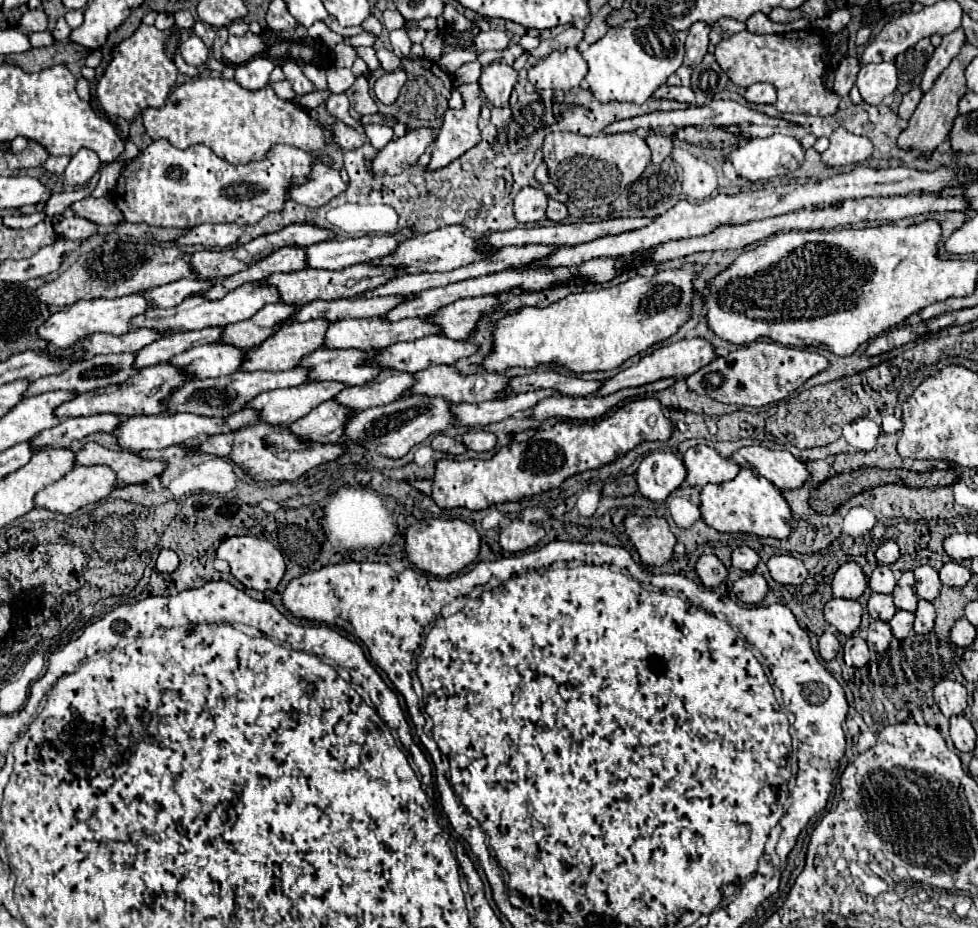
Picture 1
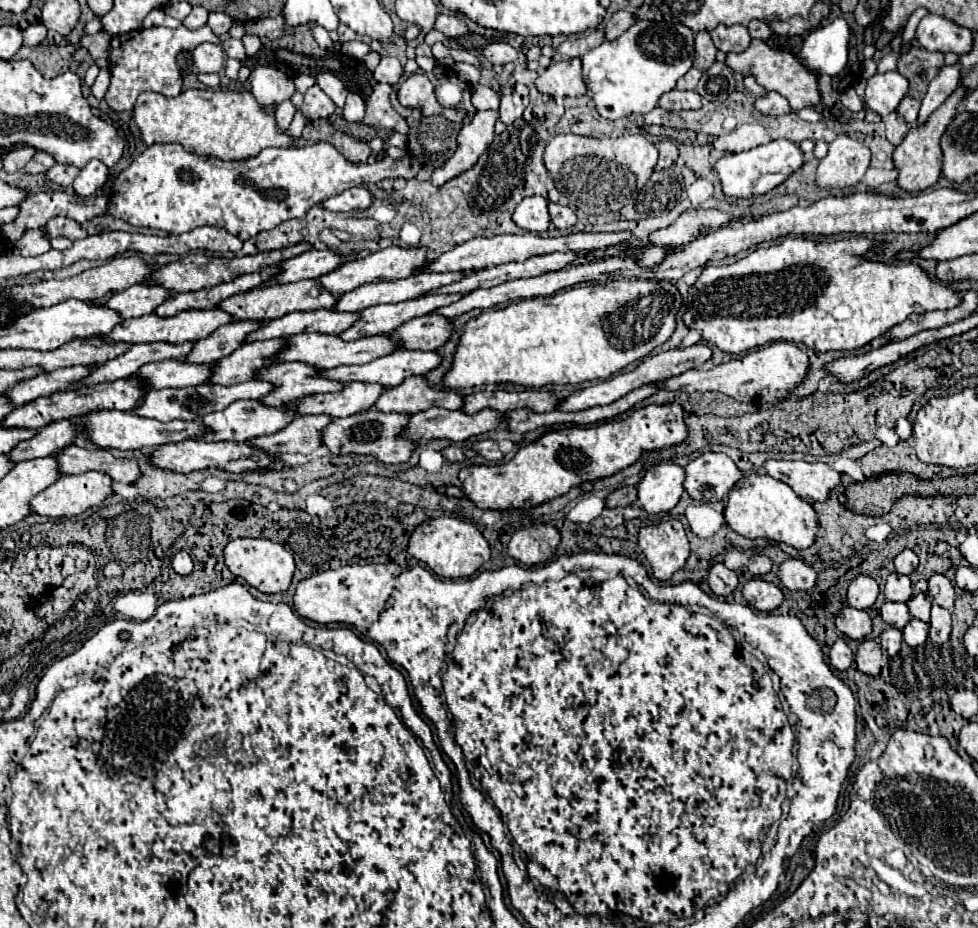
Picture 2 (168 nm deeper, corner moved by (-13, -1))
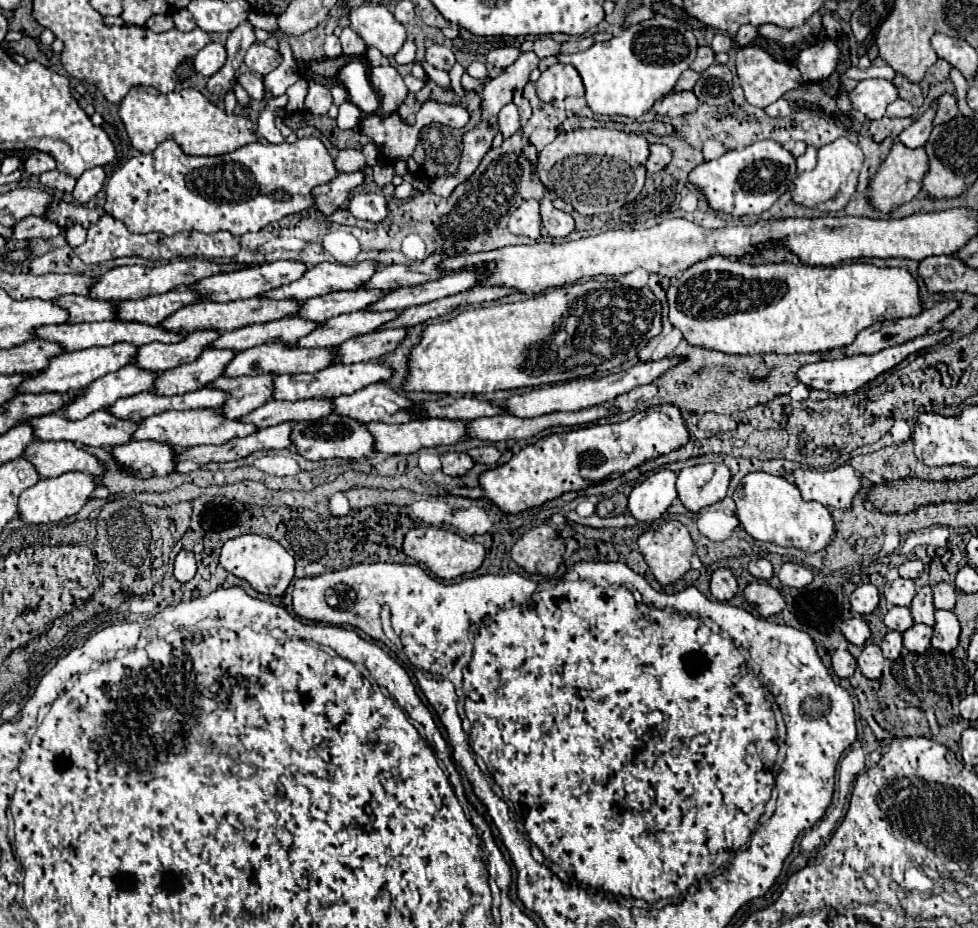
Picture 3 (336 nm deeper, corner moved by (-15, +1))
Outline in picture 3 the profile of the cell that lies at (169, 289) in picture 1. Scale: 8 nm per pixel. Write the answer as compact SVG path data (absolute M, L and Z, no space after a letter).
M62 295L54 299L68 311L68 323L90 323L90 321L112 321L116 319L116 305L112 301L90 299L86 295Z

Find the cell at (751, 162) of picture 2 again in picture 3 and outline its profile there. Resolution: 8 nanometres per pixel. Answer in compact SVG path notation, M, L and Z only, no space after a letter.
M756 141L744 149L726 151L722 157L704 161L688 173L690 185L704 195L708 205L732 217L760 215L792 185L796 177L796 159L776 141Z

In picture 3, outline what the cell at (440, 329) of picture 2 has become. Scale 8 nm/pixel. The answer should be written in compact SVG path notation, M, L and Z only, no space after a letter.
M382 329L356 339L348 339L336 347L334 363L360 363L378 361L382 355L390 353L406 335L406 329Z

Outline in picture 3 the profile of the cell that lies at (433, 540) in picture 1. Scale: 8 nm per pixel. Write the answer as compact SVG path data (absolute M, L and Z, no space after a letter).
M414 527L414 529L410 529L404 537L402 549L414 561L424 563L440 579L456 579L464 573L474 573L482 565L484 555L486 555L486 551L480 543L464 539L456 533L444 531L440 527Z

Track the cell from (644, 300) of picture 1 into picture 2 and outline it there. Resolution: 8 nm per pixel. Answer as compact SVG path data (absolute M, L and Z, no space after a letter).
M630 279L606 281L598 285L570 287L550 297L524 299L504 309L482 311L472 319L456 349L454 367L444 375L446 389L468 389L488 383L518 383L524 387L542 387L548 383L580 383L588 379L608 379L630 363L646 357L652 349L666 343L676 329L676 315L684 301L678 287L670 281Z

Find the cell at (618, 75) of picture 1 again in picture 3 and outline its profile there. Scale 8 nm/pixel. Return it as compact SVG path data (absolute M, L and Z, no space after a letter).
M656 15L636 23L604 43L594 43L588 51L574 55L558 54L560 63L570 63L580 73L586 87L586 103L596 115L624 115L638 119L648 113L656 99L668 95L682 71L696 57L696 37L684 21Z

